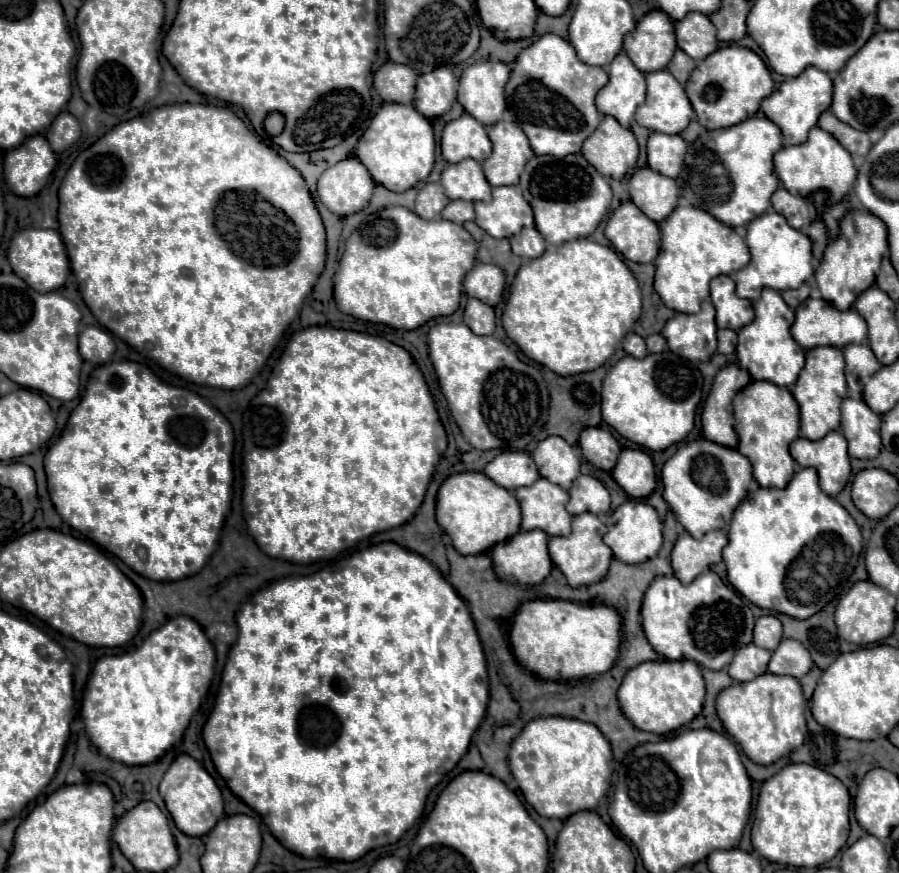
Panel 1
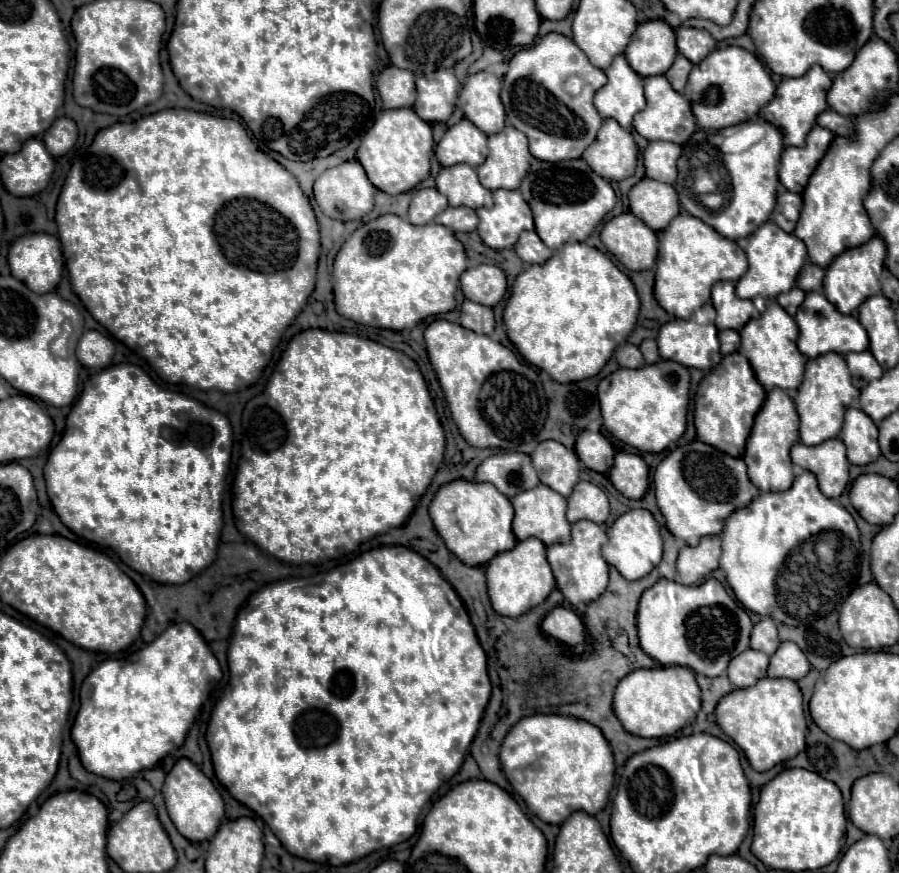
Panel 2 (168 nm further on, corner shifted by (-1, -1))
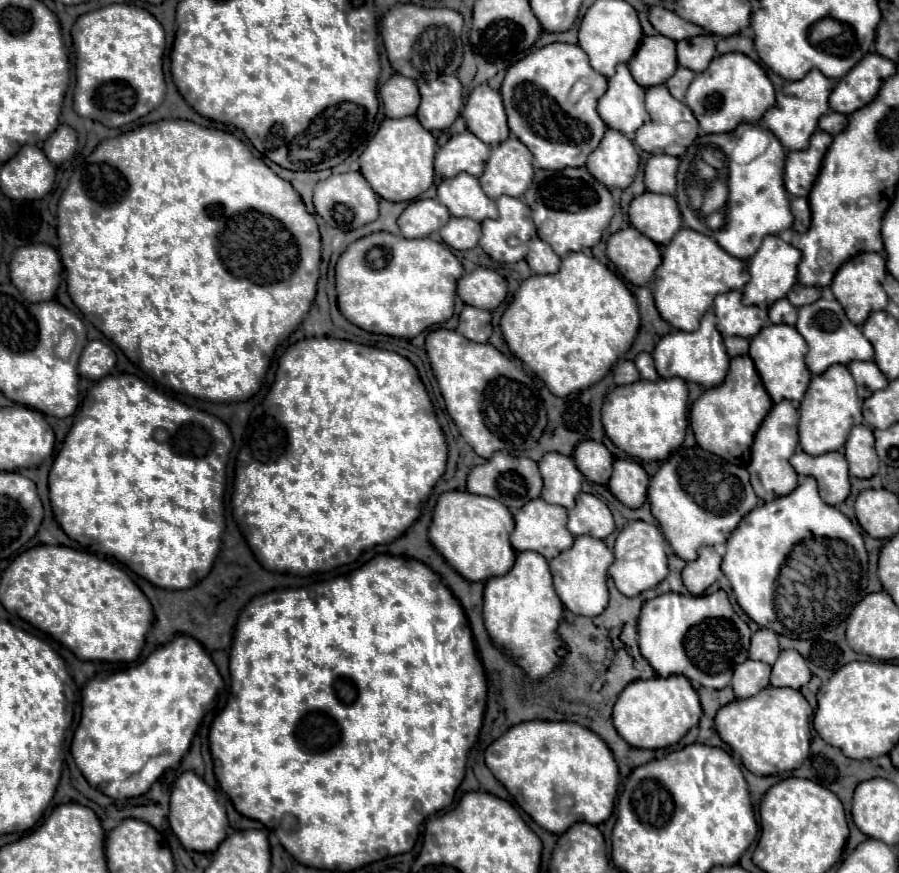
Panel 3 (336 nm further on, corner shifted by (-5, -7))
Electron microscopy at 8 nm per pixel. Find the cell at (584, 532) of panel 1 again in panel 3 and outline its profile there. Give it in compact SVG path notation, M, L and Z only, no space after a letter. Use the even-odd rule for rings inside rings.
M577 537L571 549L561 551L555 559L549 561L555 591L561 597L563 605L575 613L575 615L587 615L595 617L605 611L607 607L607 569L613 563L613 553L607 549L607 545L601 539L595 537Z

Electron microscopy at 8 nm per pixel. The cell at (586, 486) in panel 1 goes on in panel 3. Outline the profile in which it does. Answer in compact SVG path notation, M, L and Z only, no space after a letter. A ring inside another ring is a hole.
M579 493L575 507L569 511L567 529L577 535L591 535L595 539L605 539L613 533L615 523L609 507L589 493Z

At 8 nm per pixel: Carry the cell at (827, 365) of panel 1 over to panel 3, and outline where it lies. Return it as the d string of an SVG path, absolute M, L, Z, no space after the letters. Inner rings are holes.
M831 365L825 373L815 375L809 383L805 399L799 407L799 443L807 455L823 455L843 451L849 429L861 425L861 405L855 391L855 381L845 365Z

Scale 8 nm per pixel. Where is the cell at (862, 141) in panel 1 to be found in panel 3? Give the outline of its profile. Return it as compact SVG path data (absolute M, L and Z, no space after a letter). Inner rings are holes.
M831 111L831 113L827 113L825 117L821 117L819 129L823 129L823 131L829 133L829 135L837 135L841 129L845 129L845 121L847 121L847 117L845 117L843 113Z

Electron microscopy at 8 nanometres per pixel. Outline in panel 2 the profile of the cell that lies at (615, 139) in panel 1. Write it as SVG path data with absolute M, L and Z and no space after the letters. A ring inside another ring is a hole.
M605 119L597 139L583 153L585 163L609 181L623 181L635 173L637 143L615 119Z

